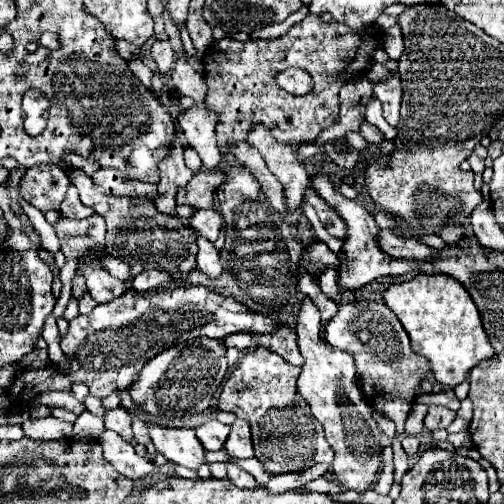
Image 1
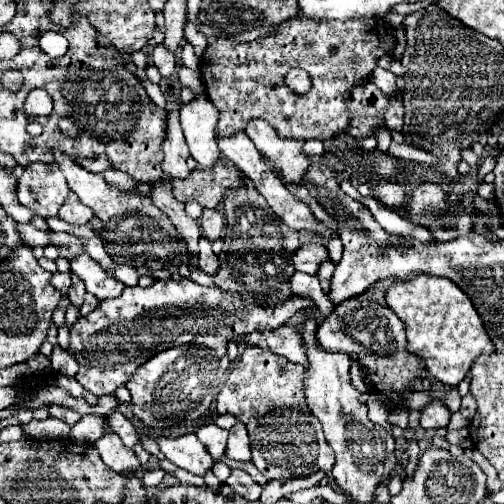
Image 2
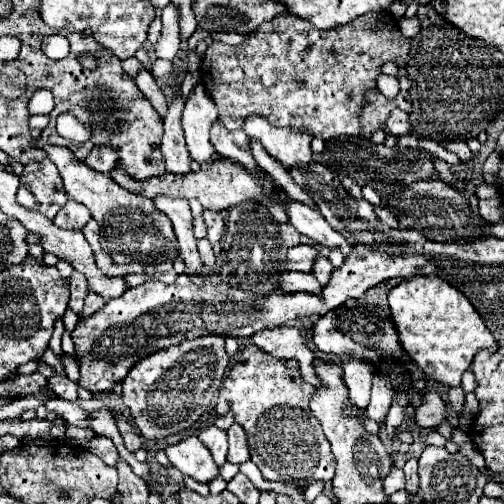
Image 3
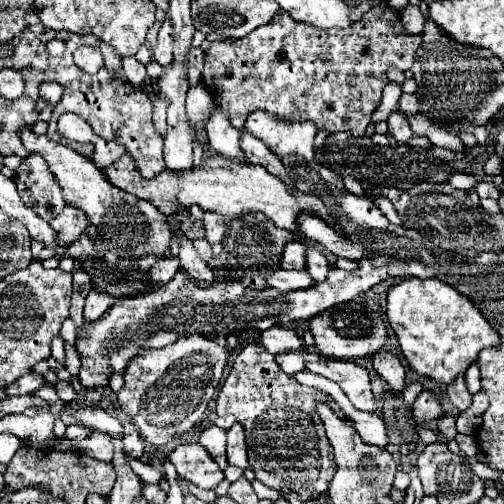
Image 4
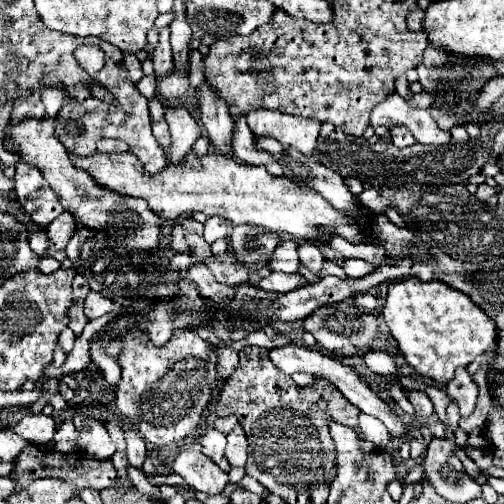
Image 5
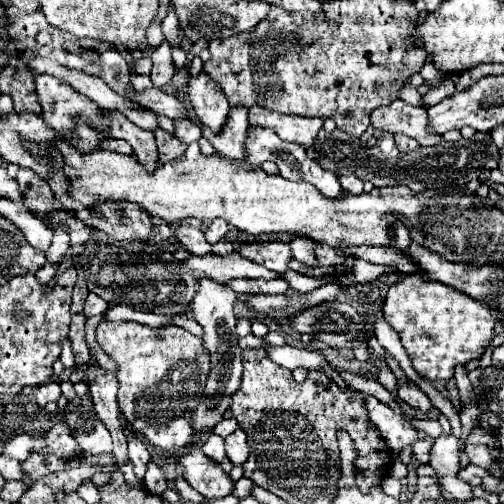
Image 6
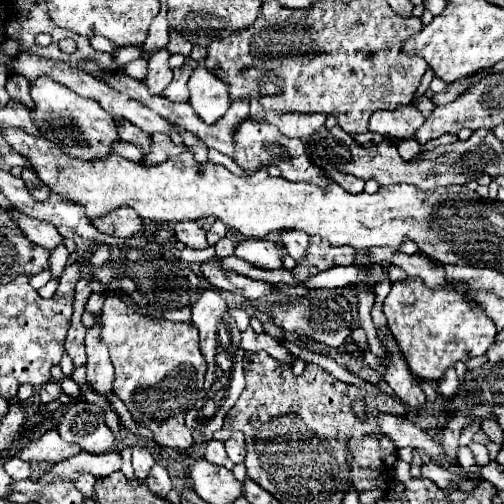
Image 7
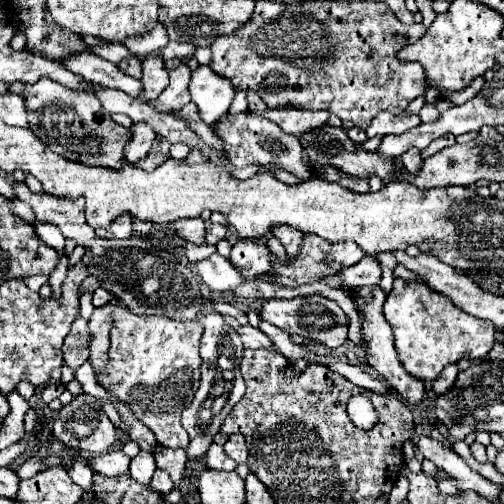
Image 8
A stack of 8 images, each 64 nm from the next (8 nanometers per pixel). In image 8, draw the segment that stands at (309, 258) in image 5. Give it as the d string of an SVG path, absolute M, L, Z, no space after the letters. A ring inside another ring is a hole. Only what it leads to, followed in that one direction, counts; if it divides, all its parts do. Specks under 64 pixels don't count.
M280 224L280 228L272 228L272 234L280 240L280 244L286 248L288 256L296 256L300 252L300 242L304 238L302 232L294 230L294 228L284 228L284 224Z

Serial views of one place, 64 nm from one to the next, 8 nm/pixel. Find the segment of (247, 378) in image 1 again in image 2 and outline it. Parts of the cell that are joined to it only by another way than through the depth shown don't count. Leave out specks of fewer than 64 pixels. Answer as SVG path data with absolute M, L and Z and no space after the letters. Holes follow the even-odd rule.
M258 346L246 348L234 362L216 398L216 412L234 414L244 422L250 436L252 462L268 480L304 478L318 470L326 474L332 470L334 452L326 444L320 422L312 416L304 400L304 366L292 364L284 356Z

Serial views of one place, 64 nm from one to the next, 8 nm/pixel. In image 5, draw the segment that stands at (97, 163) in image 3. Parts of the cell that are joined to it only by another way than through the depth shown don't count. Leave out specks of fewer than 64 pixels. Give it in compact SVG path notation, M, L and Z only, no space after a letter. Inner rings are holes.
M100 140L98 142L98 150L110 154L110 152L124 152L124 150L130 150L130 148L122 140Z

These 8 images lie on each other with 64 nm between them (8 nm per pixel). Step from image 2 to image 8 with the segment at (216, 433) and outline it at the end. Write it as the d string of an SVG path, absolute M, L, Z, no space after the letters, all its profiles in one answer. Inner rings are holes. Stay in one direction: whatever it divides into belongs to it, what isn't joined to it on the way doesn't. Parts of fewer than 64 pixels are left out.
M212 444L208 454L206 454L206 466L212 468L212 470L234 470L236 468L236 462L234 460L228 460L228 456L224 454L222 446L218 444Z

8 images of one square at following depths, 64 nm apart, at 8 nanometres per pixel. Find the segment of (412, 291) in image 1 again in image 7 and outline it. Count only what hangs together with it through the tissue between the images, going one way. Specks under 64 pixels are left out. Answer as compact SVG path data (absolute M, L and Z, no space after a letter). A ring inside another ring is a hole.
M420 278L394 282L382 310L410 372L422 380L440 380L458 360L466 362L474 356L484 356L498 334L494 322L466 296L452 288L432 290Z

